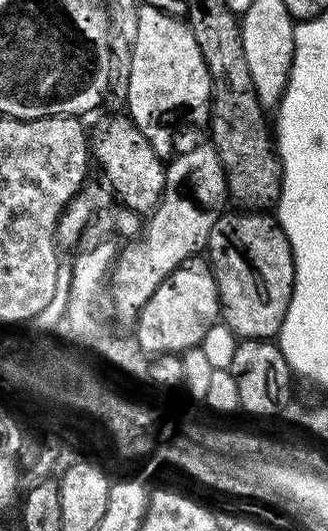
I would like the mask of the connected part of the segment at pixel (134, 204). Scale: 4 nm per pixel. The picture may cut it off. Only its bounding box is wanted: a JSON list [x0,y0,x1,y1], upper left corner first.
[91,118,166,216]

